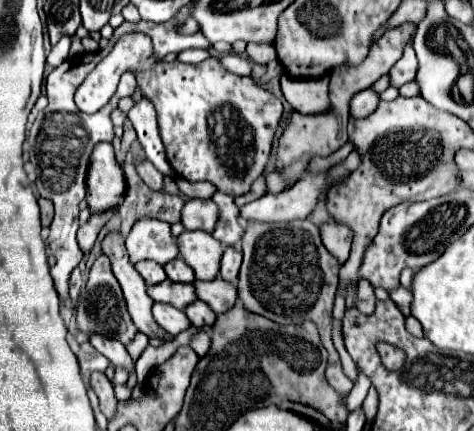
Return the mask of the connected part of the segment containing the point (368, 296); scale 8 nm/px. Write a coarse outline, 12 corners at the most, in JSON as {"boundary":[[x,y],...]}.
{"boundary":[[366,279],[358,281],[356,307],[370,315],[376,307],[374,287]]}

